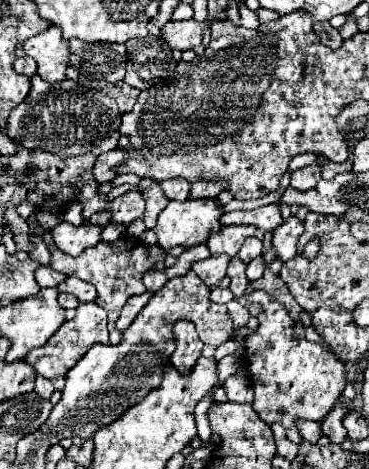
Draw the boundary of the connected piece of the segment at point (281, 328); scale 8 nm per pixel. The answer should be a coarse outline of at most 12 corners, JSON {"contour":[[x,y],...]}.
{"contour":[[266,292],[245,337],[253,409],[301,443],[347,383],[325,347],[297,339]]}

